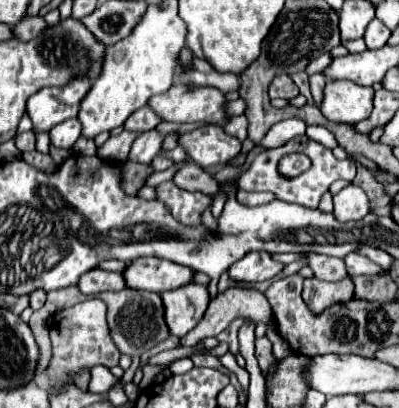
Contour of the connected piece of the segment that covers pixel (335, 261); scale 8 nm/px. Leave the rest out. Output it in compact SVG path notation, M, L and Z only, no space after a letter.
M305 253L305 261L313 269L317 279L341 281L341 279L347 277L345 263L339 257L327 257L327 255L321 255L321 253Z

